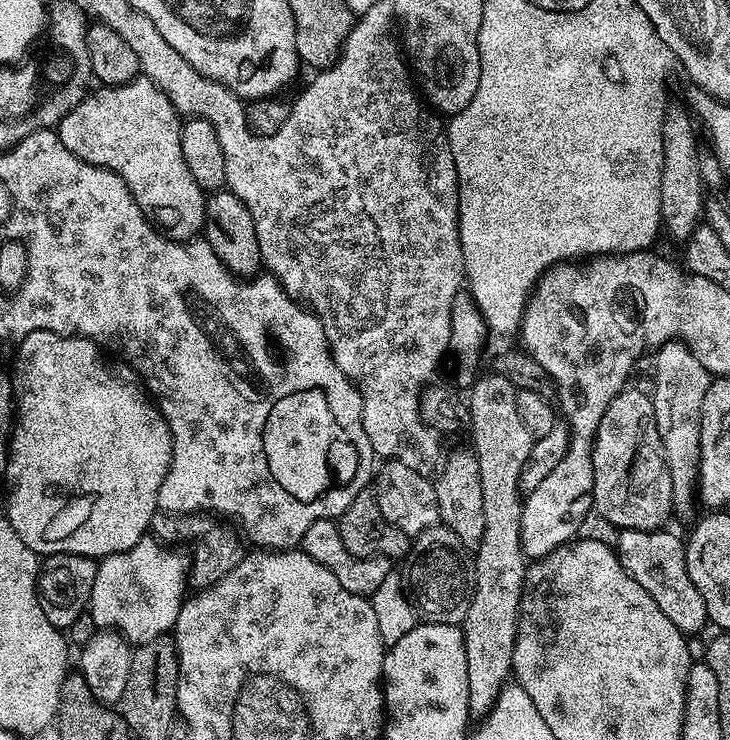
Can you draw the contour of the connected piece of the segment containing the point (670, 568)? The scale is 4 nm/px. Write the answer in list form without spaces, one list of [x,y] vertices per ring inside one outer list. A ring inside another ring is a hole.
[[[625,528],[616,537],[614,551],[626,574],[630,574],[630,578],[634,578],[634,582],[638,582],[638,586],[642,586],[642,590],[646,590],[654,602],[658,602],[658,610],[662,610],[662,614],[666,614],[666,618],[670,618],[670,622],[674,622],[680,632],[700,632],[704,624],[709,623],[706,602],[702,602],[702,594],[698,594],[694,582],[690,582],[684,561],[685,541],[668,531],[647,532]]]

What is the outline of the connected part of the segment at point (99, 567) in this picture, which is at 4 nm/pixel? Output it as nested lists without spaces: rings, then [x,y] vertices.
[[[145,538],[130,546],[130,550],[103,557],[96,565],[94,590],[88,603],[97,629],[115,630],[132,646],[145,644],[154,638],[171,633],[176,627],[180,607],[186,599],[184,587],[187,589],[190,584],[189,557],[179,556],[176,552],[179,551],[161,544],[155,538]]]

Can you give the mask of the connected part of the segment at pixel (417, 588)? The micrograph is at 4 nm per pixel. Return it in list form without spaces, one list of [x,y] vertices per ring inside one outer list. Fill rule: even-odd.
[[[443,524],[422,530],[411,541],[406,557],[406,592],[417,617],[425,624],[463,625],[466,610],[470,610],[474,560],[469,549],[462,546],[458,534]]]

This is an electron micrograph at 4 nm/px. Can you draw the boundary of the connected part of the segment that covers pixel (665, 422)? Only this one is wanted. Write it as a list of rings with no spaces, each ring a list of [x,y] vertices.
[[[667,340],[661,348],[655,349],[656,381],[650,387],[654,422],[658,426],[658,438],[662,442],[664,461],[670,474],[672,487],[672,510],[682,519],[691,521],[692,507],[697,507],[698,493],[696,479],[700,465],[700,439],[702,438],[702,402],[706,390],[710,390],[713,375],[690,354],[686,345],[679,340]]]

